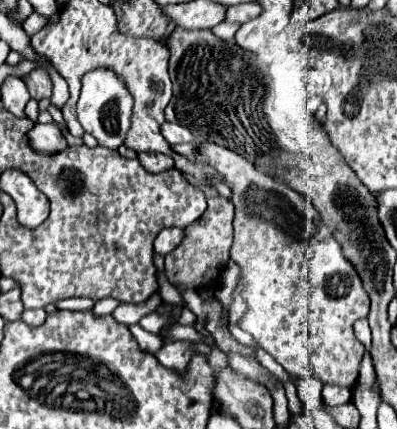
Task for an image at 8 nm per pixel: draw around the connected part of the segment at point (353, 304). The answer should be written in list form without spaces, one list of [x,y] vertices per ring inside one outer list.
[[[215,143],[201,145],[199,155],[203,161],[219,169],[219,173],[233,187],[231,203],[235,205],[235,239],[231,247],[231,259],[241,267],[237,287],[241,289],[247,305],[247,313],[241,319],[239,327],[251,333],[259,347],[265,349],[289,375],[307,377],[309,373],[313,373],[323,383],[353,387],[365,353],[361,341],[353,333],[353,323],[367,317],[369,295],[363,289],[355,267],[347,259],[343,259],[341,245],[333,239],[331,231],[323,225],[319,213],[311,203],[307,217],[307,201],[303,195],[295,193],[285,183],[279,183],[261,173],[245,157]]]

